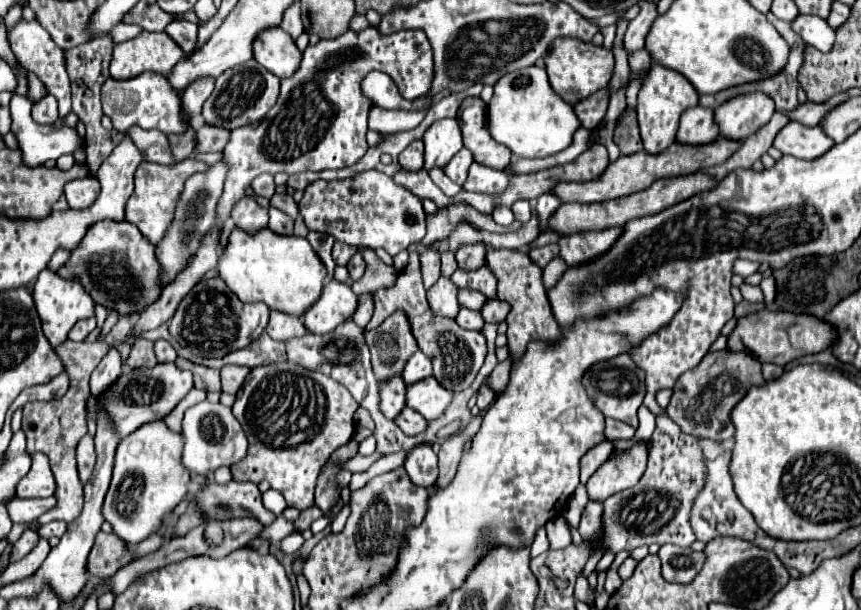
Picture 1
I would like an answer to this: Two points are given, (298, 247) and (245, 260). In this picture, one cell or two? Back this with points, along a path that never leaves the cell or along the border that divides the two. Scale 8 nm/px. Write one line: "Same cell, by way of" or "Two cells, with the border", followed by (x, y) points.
Same cell, by way of (270, 263)

